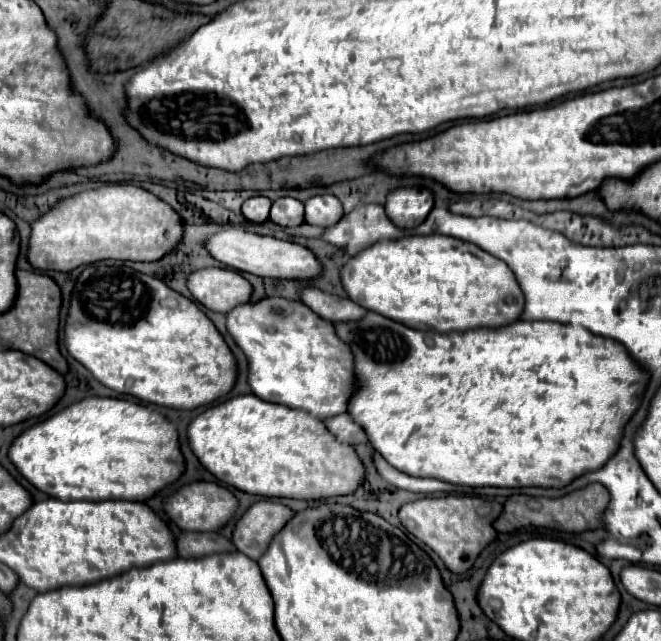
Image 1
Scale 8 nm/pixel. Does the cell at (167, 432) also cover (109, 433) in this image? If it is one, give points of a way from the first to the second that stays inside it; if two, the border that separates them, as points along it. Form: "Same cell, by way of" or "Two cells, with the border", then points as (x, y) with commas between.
Same cell, by way of (138, 433)

